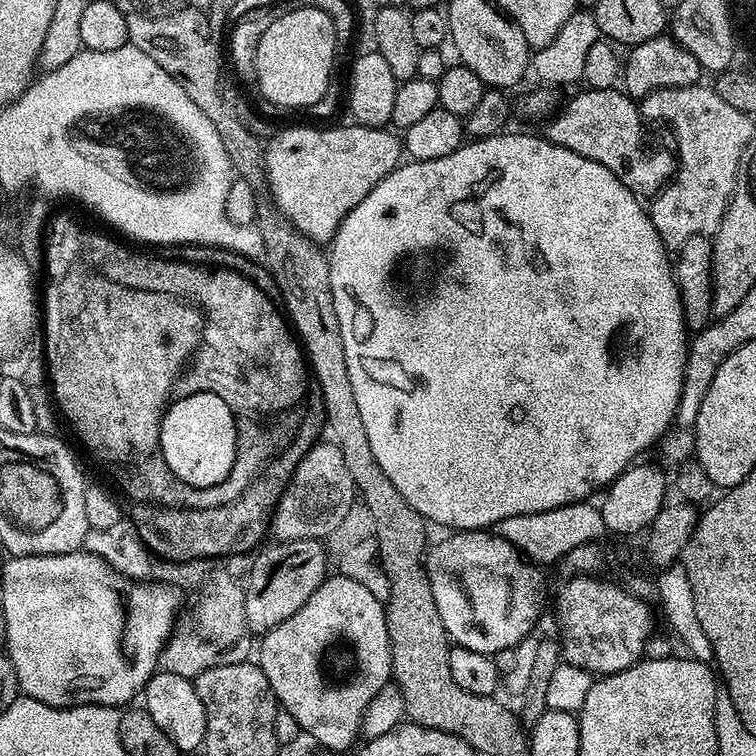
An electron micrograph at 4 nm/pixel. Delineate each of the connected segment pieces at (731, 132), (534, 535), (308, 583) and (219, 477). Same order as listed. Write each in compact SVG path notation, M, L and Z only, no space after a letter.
M707 83L678 86L677 88L659 88L650 94L639 97L640 116L645 122L657 120L660 124L669 124L676 135L674 151L678 161L675 177L668 181L650 200L652 225L658 230L665 248L675 250L686 242L686 238L695 236L711 237L722 222L724 211L732 201L732 191L736 185L736 171L742 154L754 135L753 117L742 110L734 110L723 98L718 98L715 87Z
M580 501L578 503L567 504L566 506L556 507L554 510L540 511L538 514L515 515L511 518L504 518L499 522L492 524L491 533L493 536L498 536L504 541L510 542L527 559L538 566L545 566L554 561L561 561L567 553L572 549L576 549L580 545L599 541L600 536L607 531L604 524L604 519L597 505L589 501Z
M285 540L271 543L265 543L251 557L252 569L248 572L248 580L246 579L246 622L248 629L254 634L274 630L274 626L286 622L290 614L302 610L306 598L310 598L310 594L318 590L318 586L330 572L328 556L323 548L325 545L321 541Z
M191 392L169 403L161 418L161 450L167 466L184 486L195 490L226 479L234 466L237 421L218 394Z

